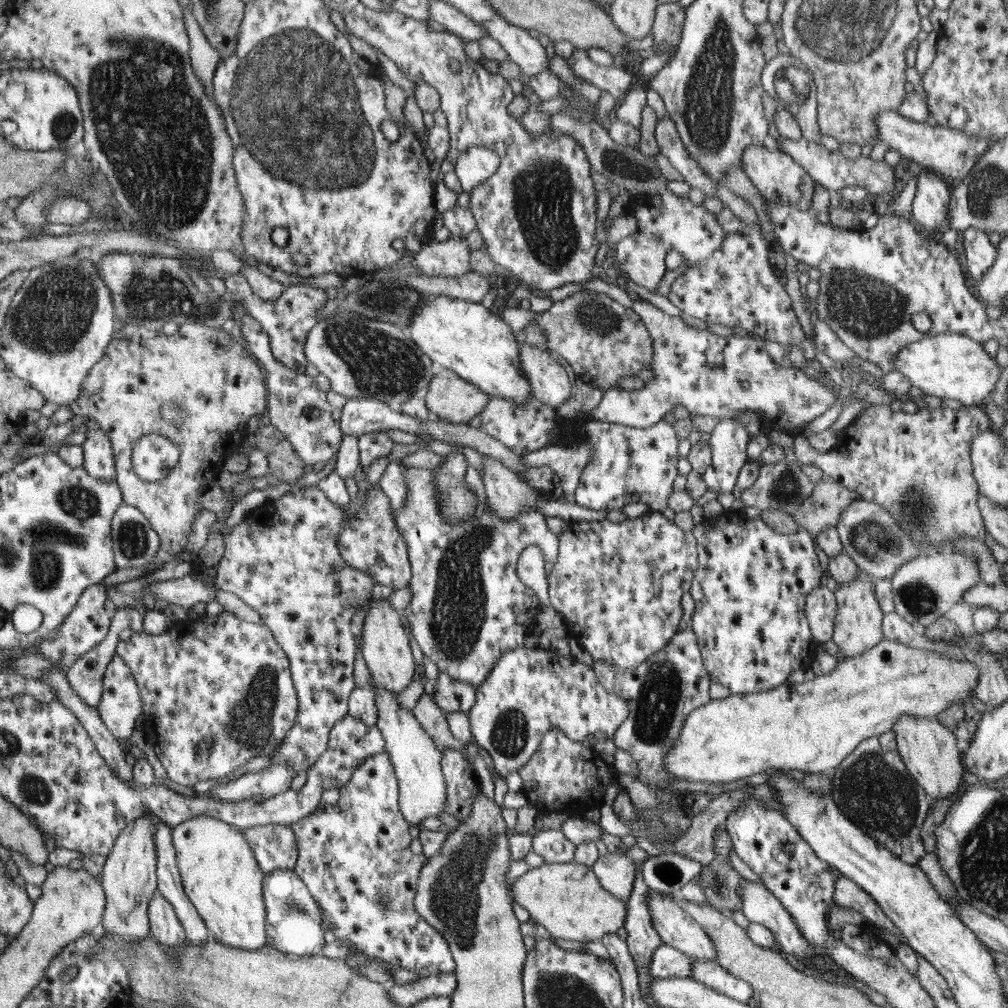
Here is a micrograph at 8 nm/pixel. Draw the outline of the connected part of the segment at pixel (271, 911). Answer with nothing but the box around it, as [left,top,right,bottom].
[266,869,324,955]

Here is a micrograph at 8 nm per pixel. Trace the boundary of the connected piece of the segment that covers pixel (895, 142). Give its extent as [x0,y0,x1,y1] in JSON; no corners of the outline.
[876,111,994,182]

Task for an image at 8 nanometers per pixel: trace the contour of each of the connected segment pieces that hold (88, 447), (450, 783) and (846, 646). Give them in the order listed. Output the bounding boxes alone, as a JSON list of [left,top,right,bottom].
[[83,428,117,481],[441,749,482,819],[833,570,883,657]]

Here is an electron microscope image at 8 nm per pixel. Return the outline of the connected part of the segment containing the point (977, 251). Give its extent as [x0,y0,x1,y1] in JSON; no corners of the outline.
[963,228,998,283]

